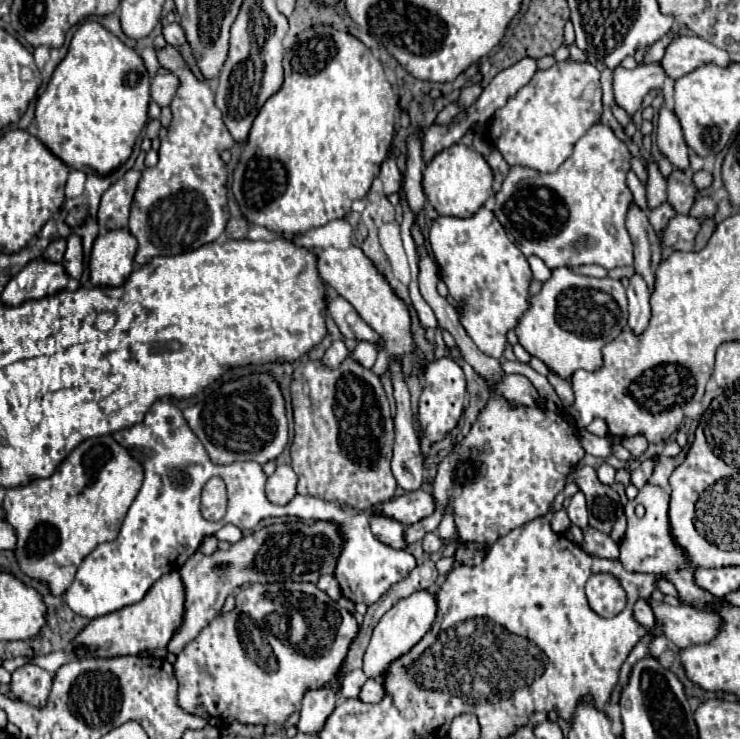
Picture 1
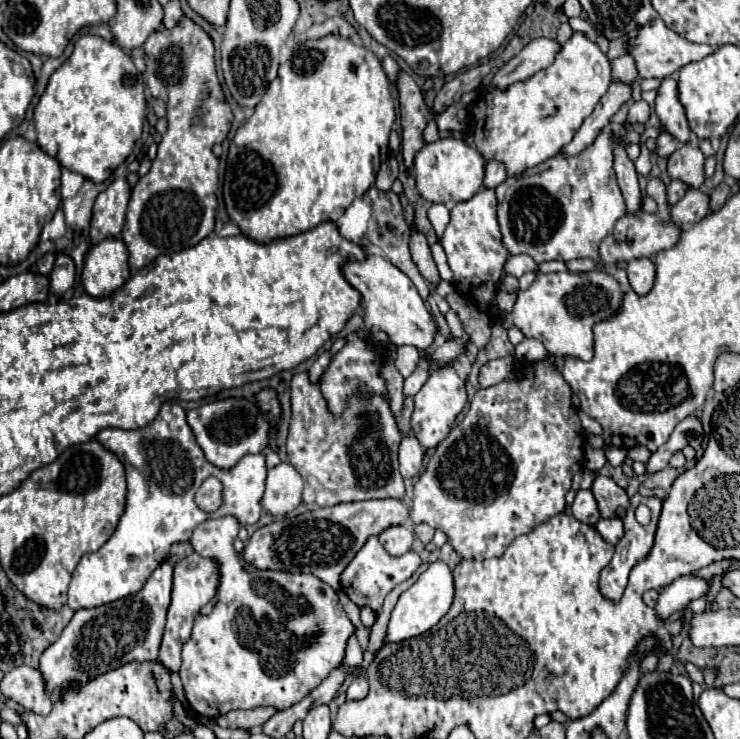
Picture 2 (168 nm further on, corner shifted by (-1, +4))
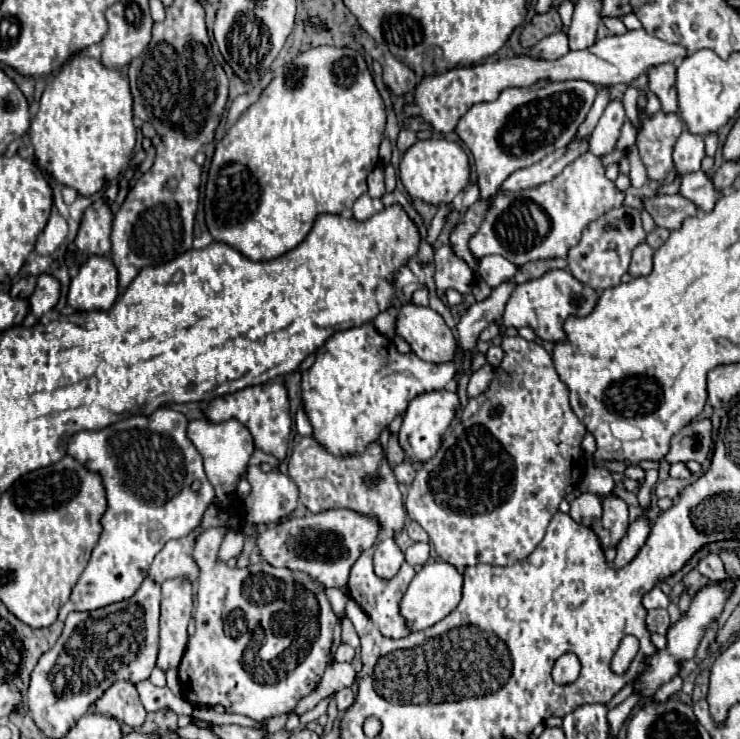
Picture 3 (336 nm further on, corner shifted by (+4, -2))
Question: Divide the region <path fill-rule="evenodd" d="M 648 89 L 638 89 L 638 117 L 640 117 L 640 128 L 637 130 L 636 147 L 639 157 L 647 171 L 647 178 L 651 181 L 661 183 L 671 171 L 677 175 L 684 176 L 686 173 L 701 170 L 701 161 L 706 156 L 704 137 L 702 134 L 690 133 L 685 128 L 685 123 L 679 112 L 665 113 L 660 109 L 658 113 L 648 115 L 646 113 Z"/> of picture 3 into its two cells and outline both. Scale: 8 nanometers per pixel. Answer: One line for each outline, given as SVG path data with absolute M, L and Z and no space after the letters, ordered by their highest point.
M638 89L638 117L640 117L640 128L637 130L636 135L636 147L638 148L639 157L644 164L644 168L647 171L647 178L651 181L657 181L661 183L664 181L671 171L675 171L673 161L673 151L675 143L678 142L678 138L682 132L685 131L685 123L679 112L665 113L660 109L658 113L648 115L646 113L648 89Z
M687 128L675 143L673 161L677 175L701 170L701 161L706 156L704 137L702 134L690 133Z

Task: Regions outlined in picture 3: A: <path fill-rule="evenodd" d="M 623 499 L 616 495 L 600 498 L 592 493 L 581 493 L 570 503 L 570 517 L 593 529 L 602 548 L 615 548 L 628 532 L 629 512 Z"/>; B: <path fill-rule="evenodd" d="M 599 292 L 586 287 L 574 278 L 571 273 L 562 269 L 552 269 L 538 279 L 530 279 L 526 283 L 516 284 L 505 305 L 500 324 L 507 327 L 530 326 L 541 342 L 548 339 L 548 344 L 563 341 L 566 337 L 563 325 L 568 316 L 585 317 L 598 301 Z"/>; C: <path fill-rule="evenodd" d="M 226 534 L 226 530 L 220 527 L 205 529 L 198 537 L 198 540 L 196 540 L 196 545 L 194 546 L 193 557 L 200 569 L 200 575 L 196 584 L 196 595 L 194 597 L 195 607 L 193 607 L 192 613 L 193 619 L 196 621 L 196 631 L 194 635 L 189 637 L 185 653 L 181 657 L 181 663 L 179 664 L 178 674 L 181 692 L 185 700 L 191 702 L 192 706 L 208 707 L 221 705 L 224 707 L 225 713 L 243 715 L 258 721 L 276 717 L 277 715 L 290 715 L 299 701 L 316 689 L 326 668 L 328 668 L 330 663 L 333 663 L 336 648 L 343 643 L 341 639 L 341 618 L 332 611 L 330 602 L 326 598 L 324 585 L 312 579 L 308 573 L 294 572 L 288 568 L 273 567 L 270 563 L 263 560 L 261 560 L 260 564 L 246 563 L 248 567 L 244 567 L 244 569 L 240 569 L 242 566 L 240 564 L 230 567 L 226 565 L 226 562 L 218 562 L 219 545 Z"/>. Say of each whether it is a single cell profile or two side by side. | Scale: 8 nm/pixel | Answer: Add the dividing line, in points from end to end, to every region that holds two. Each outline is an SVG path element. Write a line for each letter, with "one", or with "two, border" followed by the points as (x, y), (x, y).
A: two, border (601, 498), (601, 516), (590, 527)
B: one
C: one

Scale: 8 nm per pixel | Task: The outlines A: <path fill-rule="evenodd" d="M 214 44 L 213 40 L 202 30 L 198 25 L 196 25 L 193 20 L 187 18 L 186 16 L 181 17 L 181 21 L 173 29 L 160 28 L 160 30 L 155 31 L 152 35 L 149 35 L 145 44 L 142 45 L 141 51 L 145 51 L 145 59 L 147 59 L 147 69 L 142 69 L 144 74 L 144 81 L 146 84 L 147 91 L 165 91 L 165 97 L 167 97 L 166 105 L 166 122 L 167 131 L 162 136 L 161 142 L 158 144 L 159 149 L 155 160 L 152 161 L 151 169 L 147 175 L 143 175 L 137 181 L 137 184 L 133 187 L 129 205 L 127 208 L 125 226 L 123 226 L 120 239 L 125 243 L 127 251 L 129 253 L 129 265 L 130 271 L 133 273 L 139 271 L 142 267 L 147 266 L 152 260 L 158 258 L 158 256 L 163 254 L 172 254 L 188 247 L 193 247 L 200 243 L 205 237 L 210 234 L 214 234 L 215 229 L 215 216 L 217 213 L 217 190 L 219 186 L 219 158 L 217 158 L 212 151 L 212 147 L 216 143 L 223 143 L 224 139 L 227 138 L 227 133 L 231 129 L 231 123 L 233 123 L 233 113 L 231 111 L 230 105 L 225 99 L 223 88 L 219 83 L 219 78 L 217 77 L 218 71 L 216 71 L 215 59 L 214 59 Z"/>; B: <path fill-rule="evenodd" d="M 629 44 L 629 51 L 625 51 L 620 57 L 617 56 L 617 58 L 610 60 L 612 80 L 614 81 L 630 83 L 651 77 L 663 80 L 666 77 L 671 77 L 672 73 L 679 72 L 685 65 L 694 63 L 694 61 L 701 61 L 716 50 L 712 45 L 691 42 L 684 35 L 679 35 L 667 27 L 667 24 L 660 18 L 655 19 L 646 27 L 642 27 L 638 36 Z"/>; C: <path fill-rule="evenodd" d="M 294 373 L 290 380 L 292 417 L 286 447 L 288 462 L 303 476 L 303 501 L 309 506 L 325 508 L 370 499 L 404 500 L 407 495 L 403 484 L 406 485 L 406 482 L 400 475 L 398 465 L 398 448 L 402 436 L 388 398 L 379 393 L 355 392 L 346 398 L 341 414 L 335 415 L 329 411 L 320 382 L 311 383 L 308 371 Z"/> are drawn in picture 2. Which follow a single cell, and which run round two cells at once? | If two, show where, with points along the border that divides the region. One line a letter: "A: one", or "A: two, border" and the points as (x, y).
A: one
B: two, border (628, 51), (634, 59), (639, 78)
C: one

